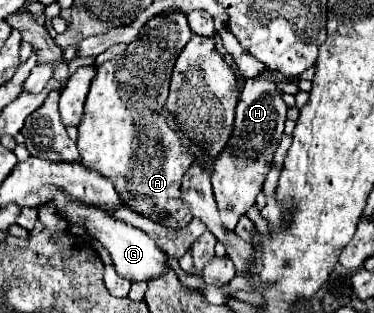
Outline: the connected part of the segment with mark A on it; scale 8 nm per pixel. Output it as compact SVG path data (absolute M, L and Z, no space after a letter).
M155 16L147 22L123 56L115 56L97 68L83 120L77 126L81 164L113 180L117 194L133 212L145 214L167 228L185 228L193 218L179 188L195 152L183 146L179 134L167 126L163 116L175 60L191 36L185 16Z

